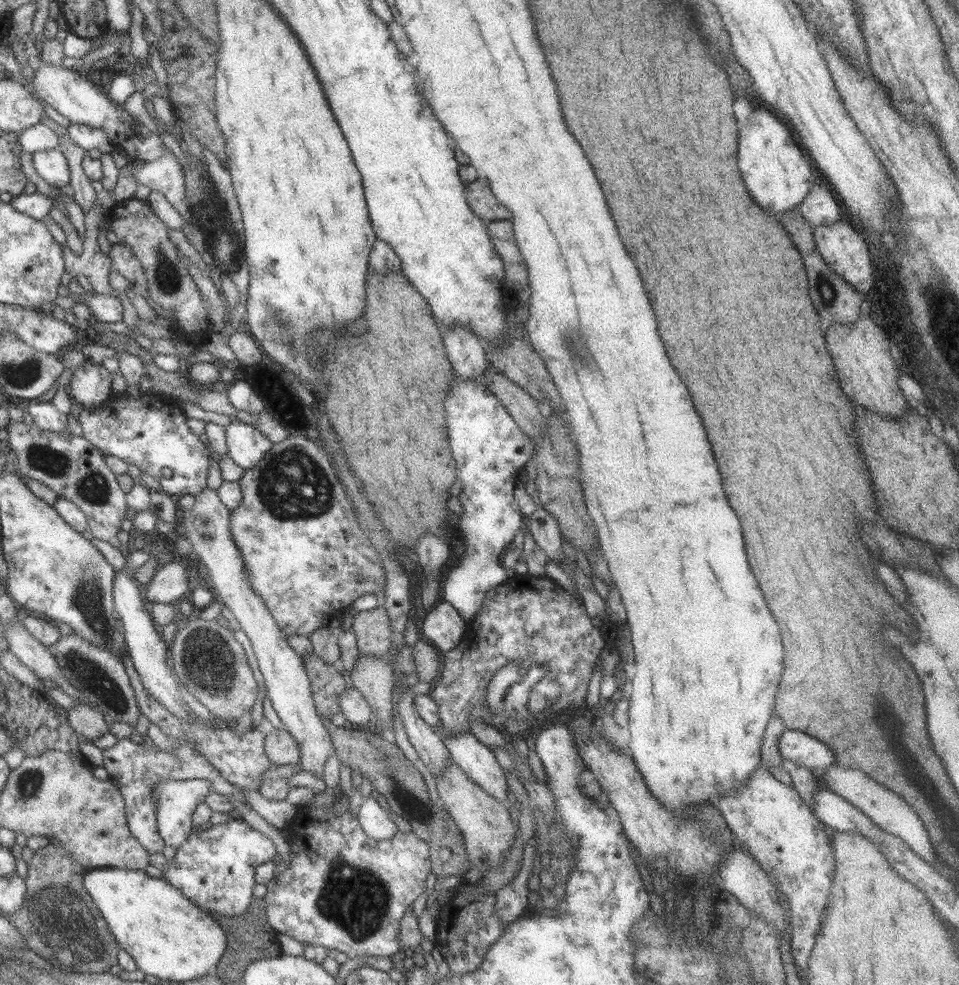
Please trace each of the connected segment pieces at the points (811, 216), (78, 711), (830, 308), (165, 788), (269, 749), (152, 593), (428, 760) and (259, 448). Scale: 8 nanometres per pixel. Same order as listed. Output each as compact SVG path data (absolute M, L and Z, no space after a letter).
M826 184L815 185L798 207L813 227L834 224L845 214L843 203Z
M78 702L67 712L67 717L69 725L86 739L96 740L109 732L110 724L106 722L103 714L86 702Z
M818 250L812 251L802 257L807 270L807 280L809 282L809 293L820 316L821 326L824 333L833 324L852 324L860 316L860 304L865 298L858 290L852 288L843 277L836 274L823 260Z
M205 778L186 780L165 780L157 782L155 797L157 798L156 820L162 840L172 848L180 848L193 833L196 827L193 825L194 809L204 802L208 793L212 792L213 784Z
M276 728L265 736L266 756L272 764L286 766L286 764L299 764L300 749L296 740L285 728Z
M167 560L156 569L155 575L148 583L145 601L148 605L157 603L173 603L190 593L190 584L186 572L190 571L184 563Z
M402 692L399 703L396 703L396 710L400 712L406 735L420 760L433 776L437 776L445 772L451 762L451 754L441 737L436 735L433 728L418 714L414 697Z
M238 420L225 427L225 435L230 459L245 470L256 467L273 446L261 430Z

